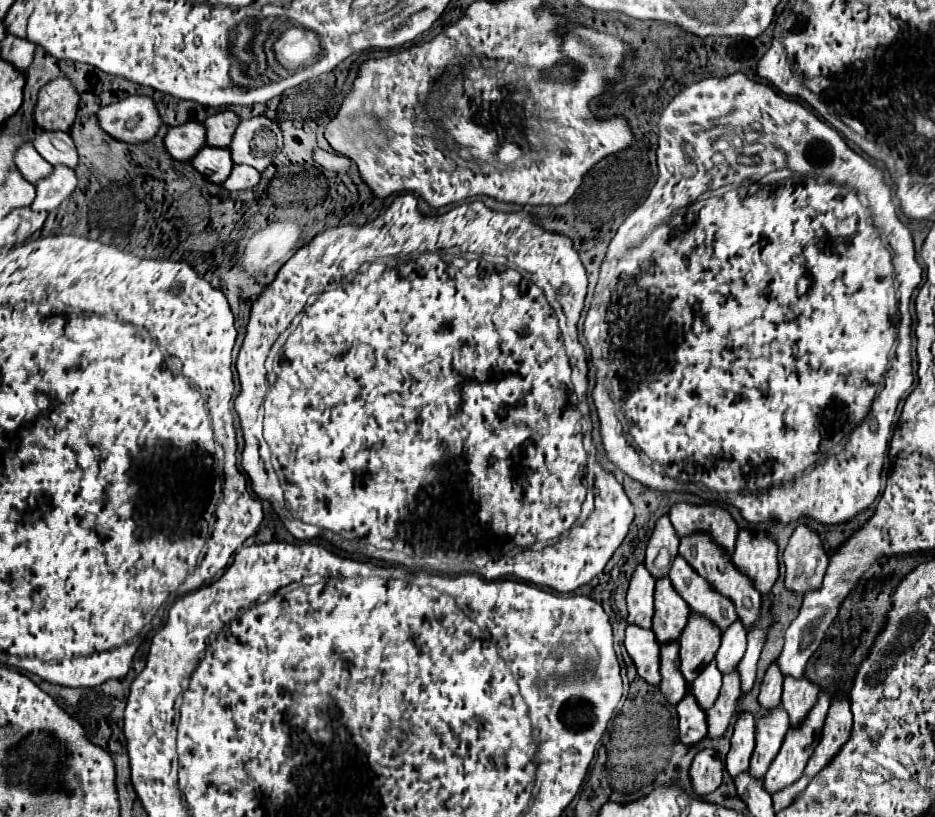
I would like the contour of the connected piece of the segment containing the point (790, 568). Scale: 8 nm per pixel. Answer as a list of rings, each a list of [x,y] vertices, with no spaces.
[[[805,524],[795,528],[783,552],[783,562],[785,588],[797,596],[805,596],[811,590],[817,590],[829,564],[819,536]]]

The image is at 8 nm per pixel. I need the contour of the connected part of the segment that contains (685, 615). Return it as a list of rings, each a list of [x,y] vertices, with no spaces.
[[[661,578],[655,586],[655,616],[653,632],[659,644],[677,642],[681,630],[689,620],[689,606],[681,602],[681,596],[669,586],[669,578]]]

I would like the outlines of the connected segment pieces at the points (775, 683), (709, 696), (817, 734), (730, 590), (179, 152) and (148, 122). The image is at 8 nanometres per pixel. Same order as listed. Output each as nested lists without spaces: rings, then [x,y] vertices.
[[[771,664],[759,692],[759,704],[763,710],[773,710],[781,706],[781,686],[783,686],[783,674],[777,670],[777,664]]]
[[[711,662],[707,668],[701,670],[697,680],[691,684],[691,692],[699,704],[701,710],[709,710],[721,690],[721,672],[717,670],[715,662]]]
[[[821,692],[819,700],[817,700],[817,706],[809,712],[809,718],[805,718],[805,722],[799,726],[799,730],[789,730],[789,734],[785,736],[785,742],[783,742],[779,754],[777,754],[777,758],[773,760],[773,766],[769,766],[769,774],[765,774],[765,790],[769,794],[775,794],[775,792],[791,786],[793,782],[797,782],[803,776],[803,770],[805,770],[813,750],[817,748],[817,744],[821,740],[821,730],[823,730],[823,724],[825,724],[825,716],[827,716],[829,704],[831,704],[829,694]]]
[[[695,534],[693,538],[681,540],[679,556],[683,556],[687,560],[687,564],[699,576],[703,576],[721,596],[729,598],[735,604],[737,618],[741,620],[745,630],[751,630],[759,622],[759,618],[761,618],[761,594],[757,594],[757,590],[753,590],[753,586],[749,586],[749,580],[743,574],[737,574],[737,570],[733,570],[731,560],[725,558],[725,552],[719,546],[713,546],[713,542],[709,542],[709,538],[701,538],[701,534]]]
[[[187,122],[183,126],[169,128],[163,142],[175,160],[191,162],[201,146],[205,146],[205,128],[199,122]]]
[[[129,96],[109,104],[97,112],[97,122],[103,132],[121,142],[149,142],[159,126],[159,114],[151,98]]]

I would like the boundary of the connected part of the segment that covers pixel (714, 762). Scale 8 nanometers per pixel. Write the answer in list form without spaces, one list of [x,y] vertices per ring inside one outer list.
[[[701,750],[691,764],[689,776],[691,776],[691,784],[697,796],[707,796],[715,792],[723,776],[723,766],[721,766],[721,760],[717,758],[717,752]]]

